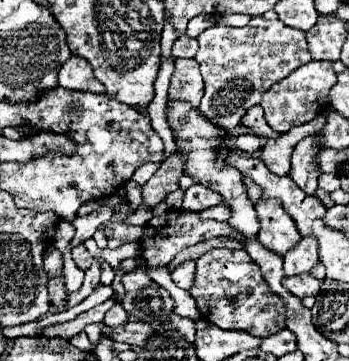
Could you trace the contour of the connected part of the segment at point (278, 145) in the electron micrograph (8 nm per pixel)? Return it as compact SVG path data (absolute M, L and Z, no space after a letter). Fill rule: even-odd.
M318 116L314 122L308 122L306 126L296 126L294 130L290 130L290 134L282 134L278 140L268 140L264 144L262 150L256 152L256 156L268 166L270 172L278 174L278 176L286 176L290 174L290 156L294 146L314 134L314 130L322 130L322 116Z

